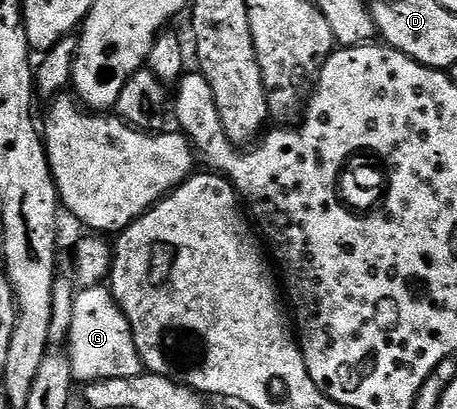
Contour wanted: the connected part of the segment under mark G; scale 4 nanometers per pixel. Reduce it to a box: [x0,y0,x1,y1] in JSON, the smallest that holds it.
[68,286,142,373]

